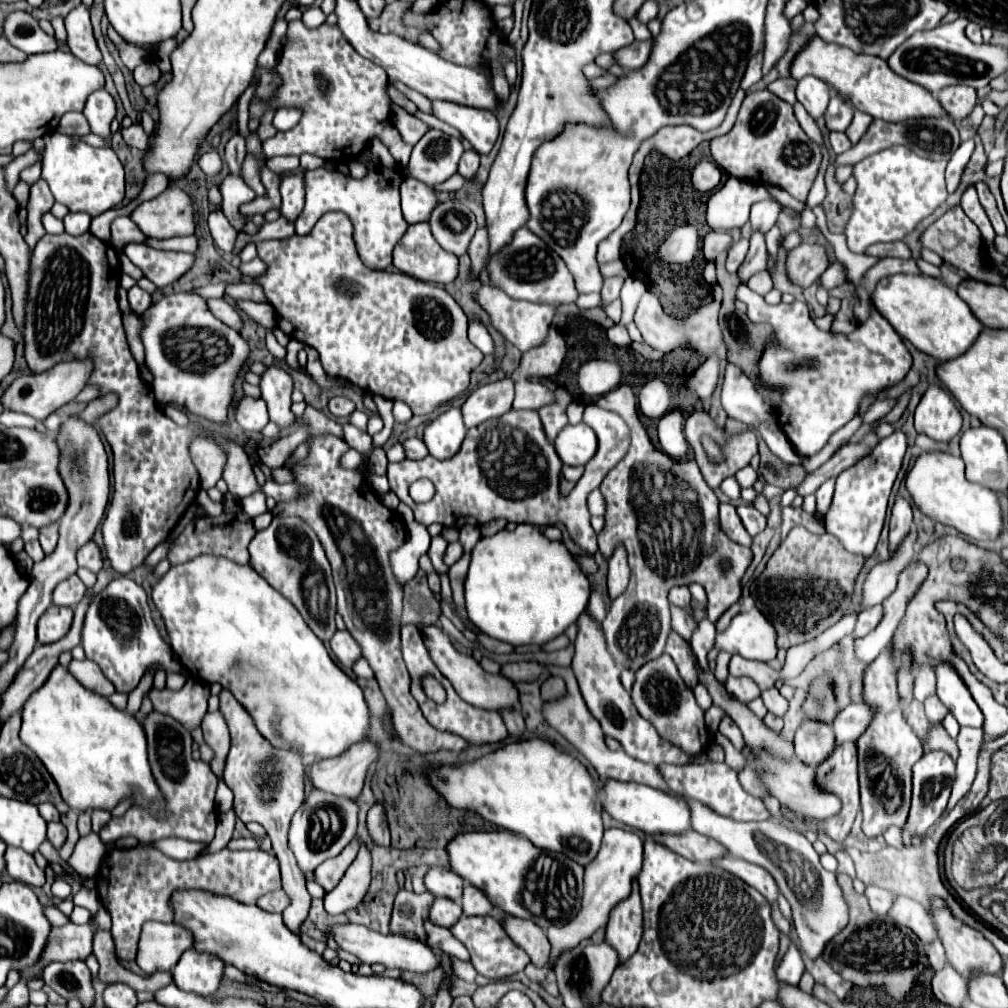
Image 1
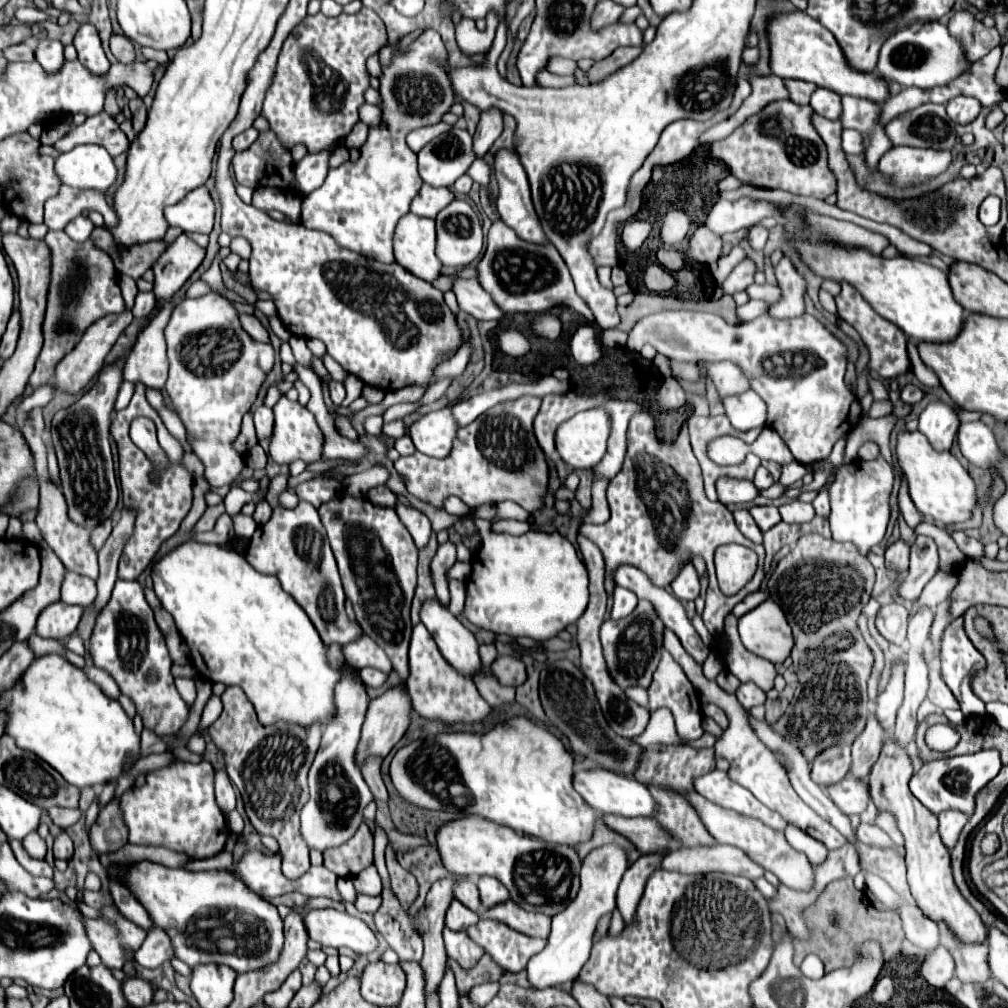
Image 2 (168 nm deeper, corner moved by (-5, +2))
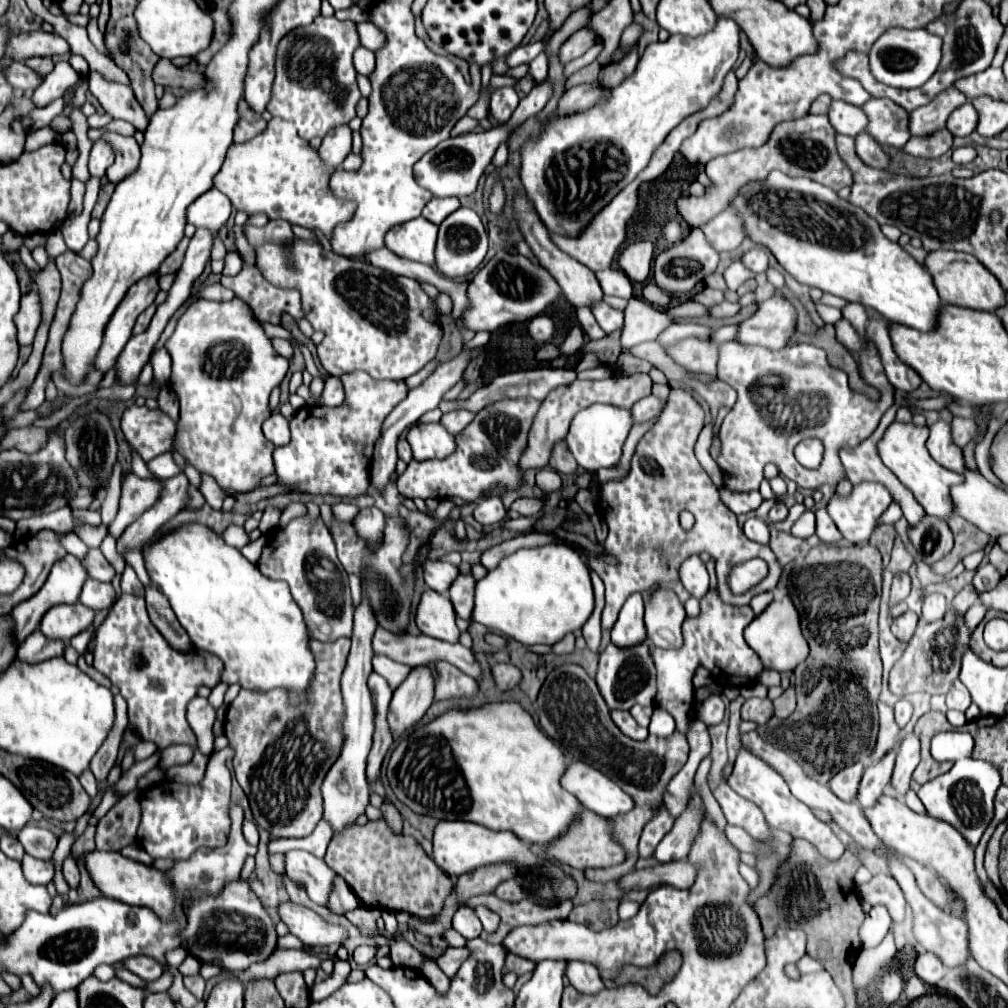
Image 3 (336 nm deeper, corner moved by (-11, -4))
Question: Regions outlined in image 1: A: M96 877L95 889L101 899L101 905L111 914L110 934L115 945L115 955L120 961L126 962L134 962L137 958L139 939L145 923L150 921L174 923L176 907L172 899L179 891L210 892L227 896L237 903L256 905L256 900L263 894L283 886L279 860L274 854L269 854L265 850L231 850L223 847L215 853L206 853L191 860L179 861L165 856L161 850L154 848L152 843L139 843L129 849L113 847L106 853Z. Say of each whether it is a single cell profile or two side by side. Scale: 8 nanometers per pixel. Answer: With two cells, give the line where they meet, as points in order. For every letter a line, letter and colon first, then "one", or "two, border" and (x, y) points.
A: one

